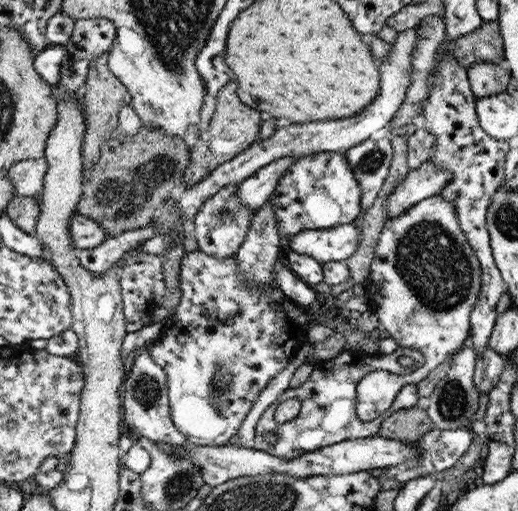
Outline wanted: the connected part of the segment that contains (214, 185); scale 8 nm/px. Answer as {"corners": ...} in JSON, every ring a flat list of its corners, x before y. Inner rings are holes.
{"corners":[[417,27,409,28,399,32,392,48,381,63,381,85,377,99,365,107,365,111,353,115,351,119,337,119,337,121,315,121,315,123,291,123,290,127,284,129,282,125,278,126,275,134,267,140,257,139,248,150,243,151,237,158,218,166,203,181,187,187,183,196,176,200,176,204,181,207,181,215,185,220,183,223,191,224,196,211,199,211,204,199,210,198,217,190,224,185,237,184,245,181,255,171,259,171,267,165,271,165,277,159,285,157,303,157,315,153,315,151,337,151,346,152,348,149,357,146,359,143,370,139,371,135,383,128,388,128,391,120,397,115,401,104,405,101,405,94,411,83,411,61,409,57,417,45]]}

